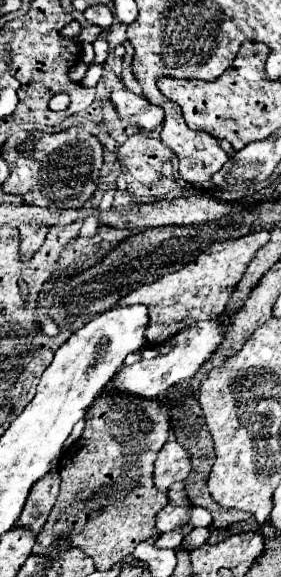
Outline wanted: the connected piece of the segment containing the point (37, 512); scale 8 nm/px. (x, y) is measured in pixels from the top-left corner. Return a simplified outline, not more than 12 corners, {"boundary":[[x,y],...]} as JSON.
{"boundary":[[58,474],[30,490],[16,526],[38,536],[60,490]]}

